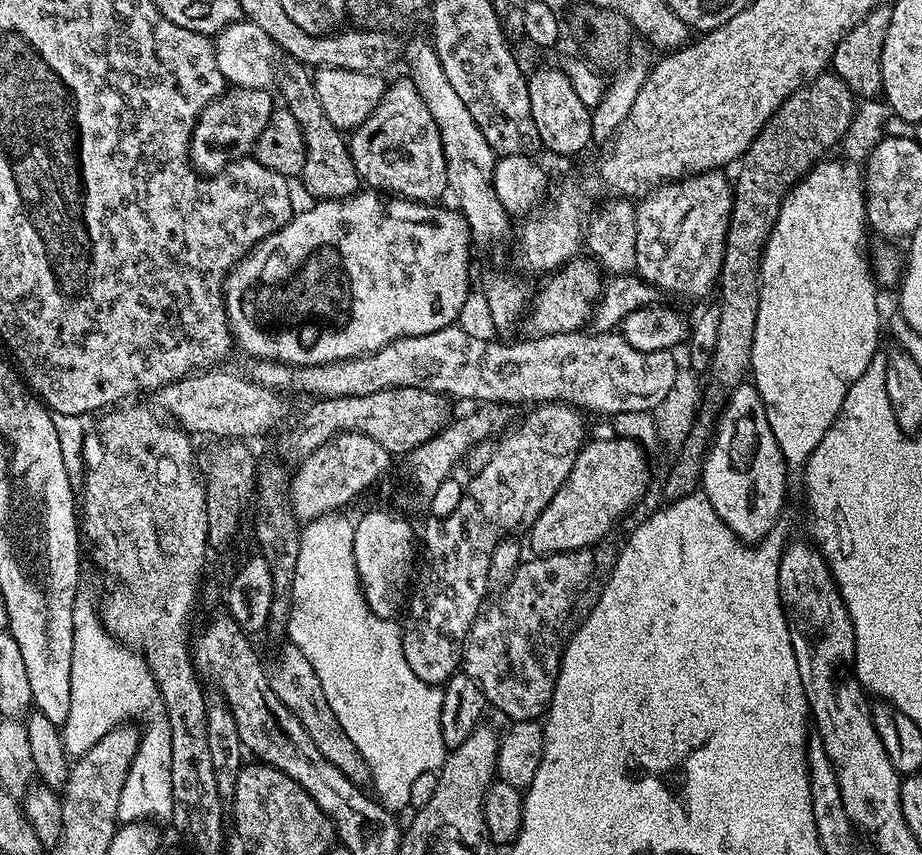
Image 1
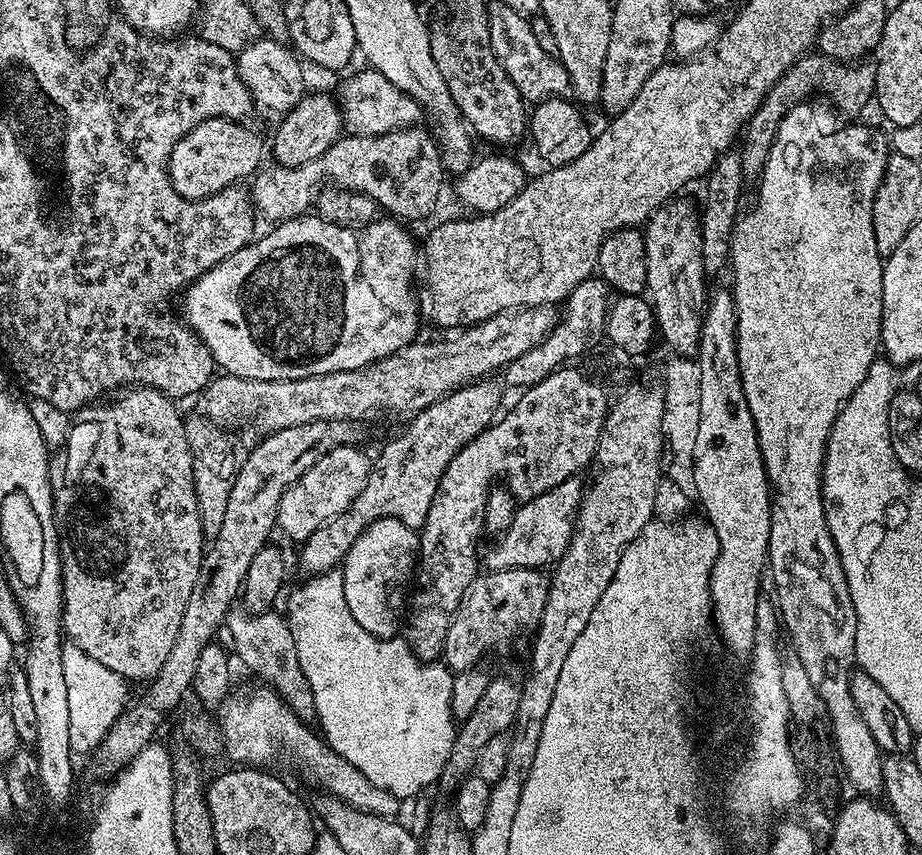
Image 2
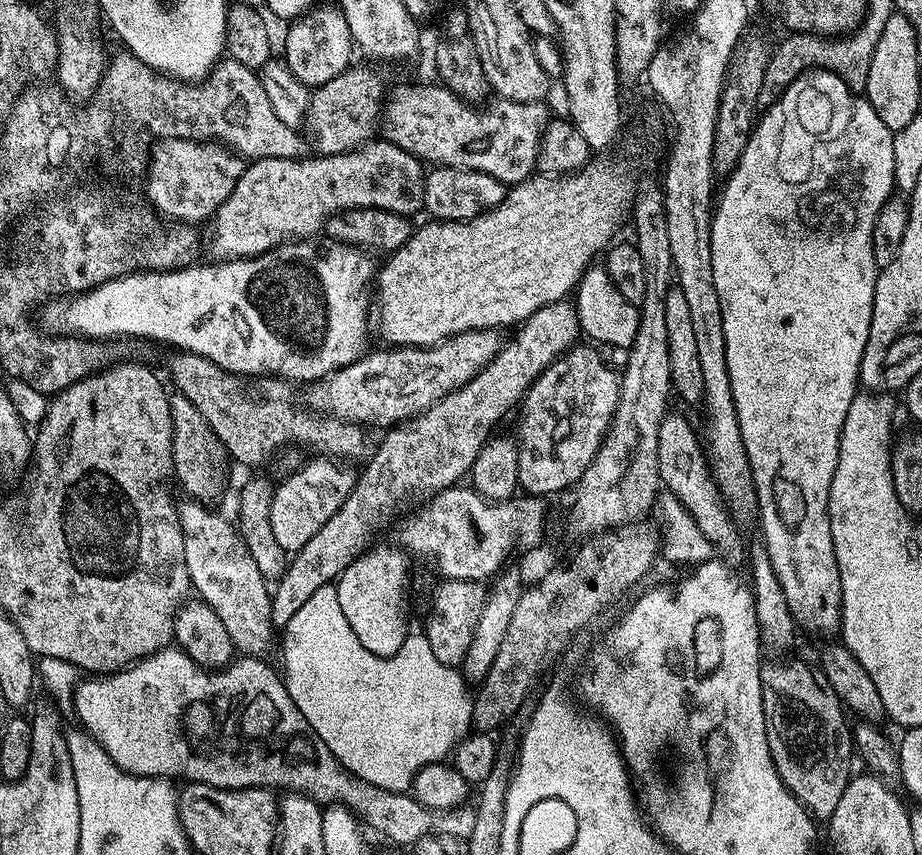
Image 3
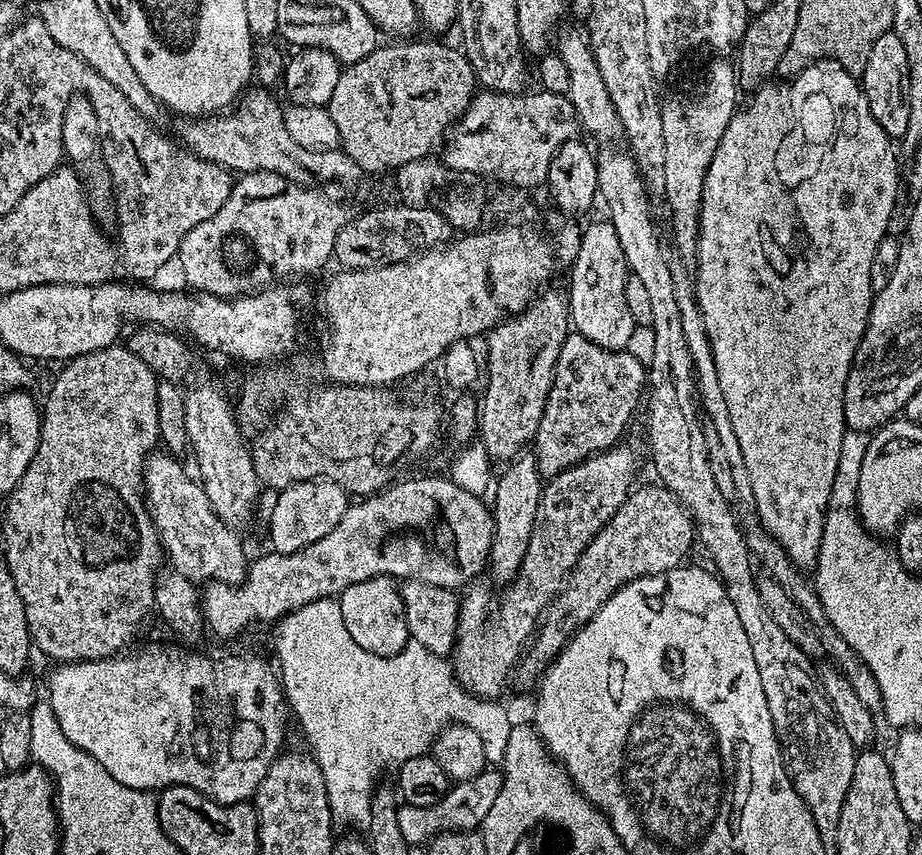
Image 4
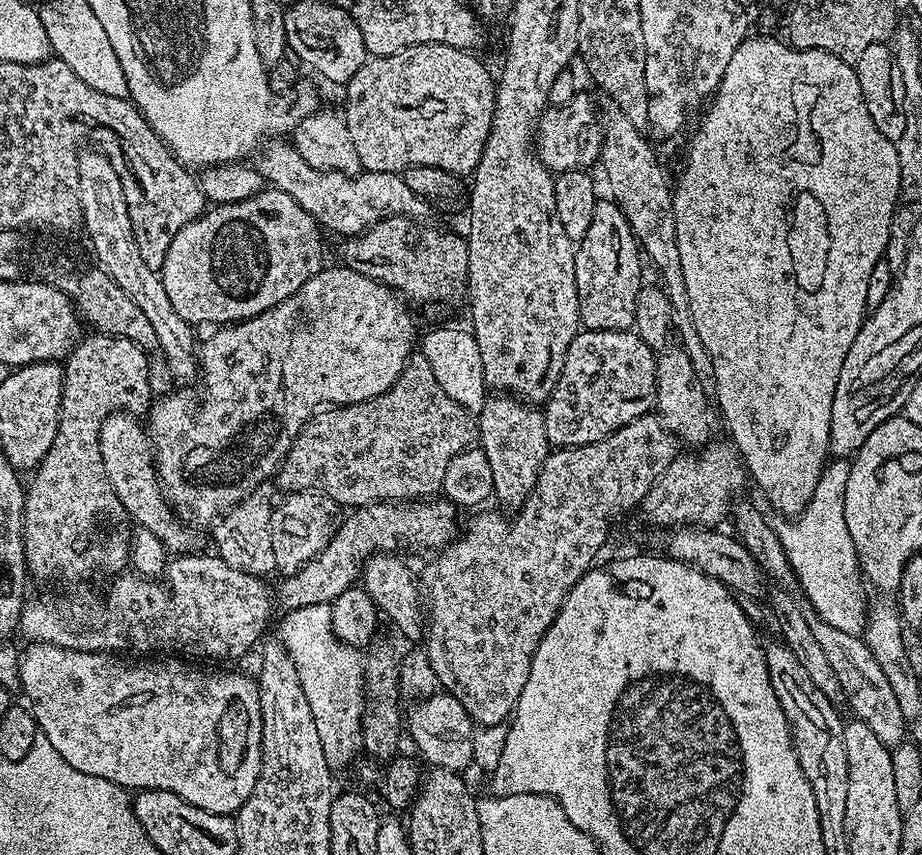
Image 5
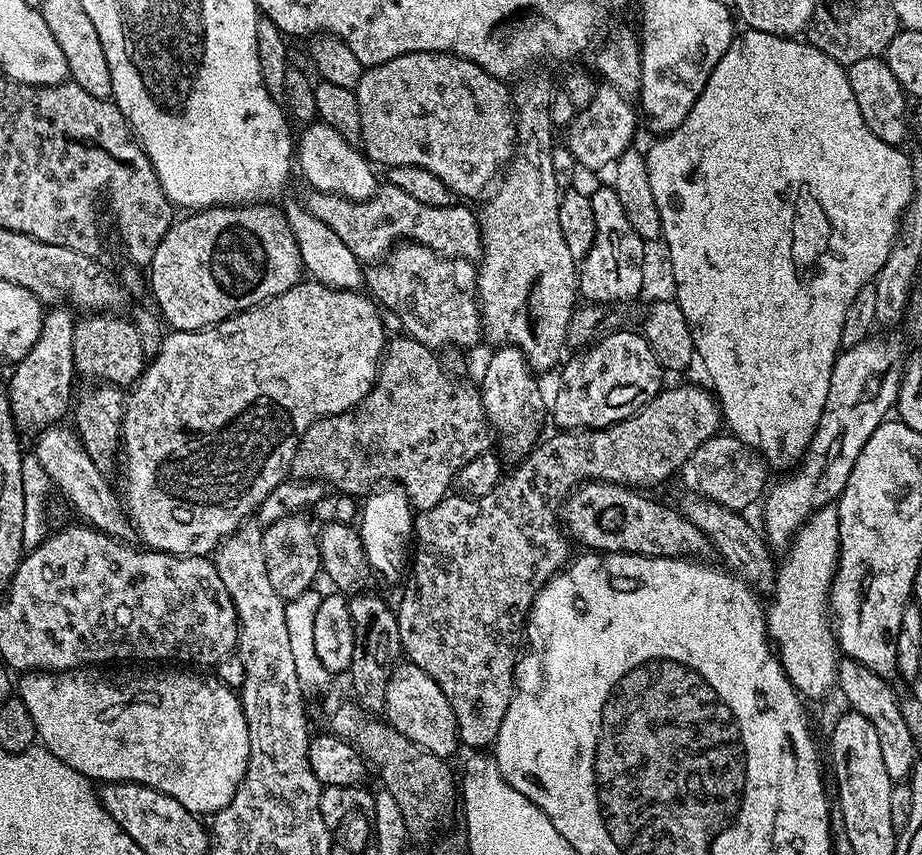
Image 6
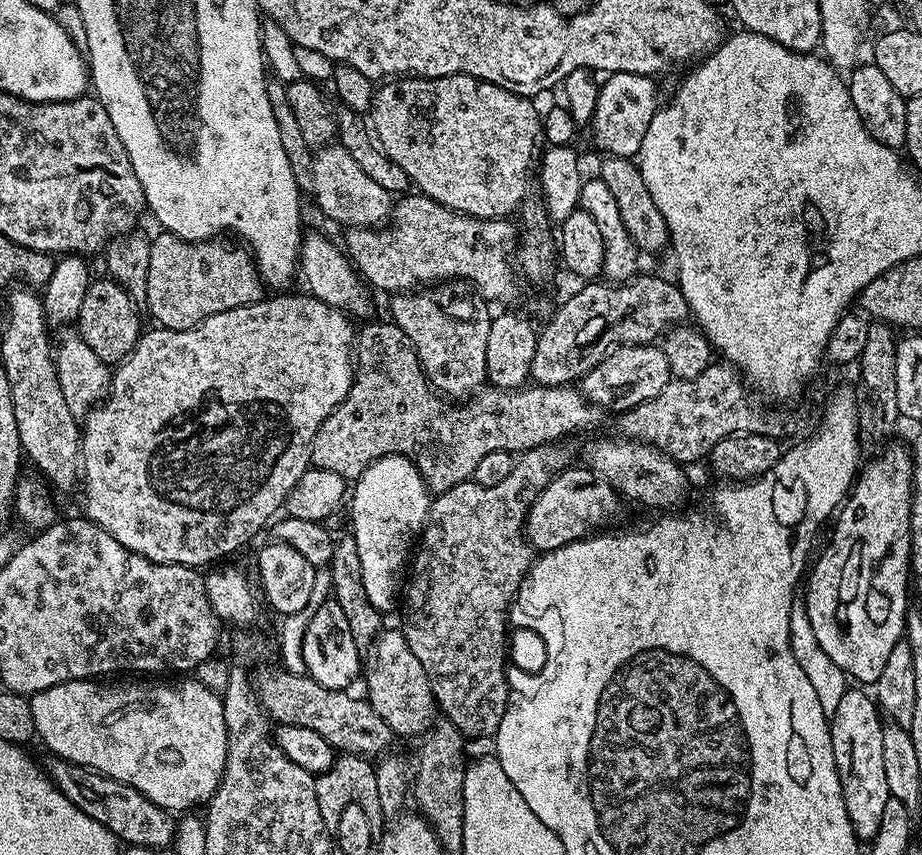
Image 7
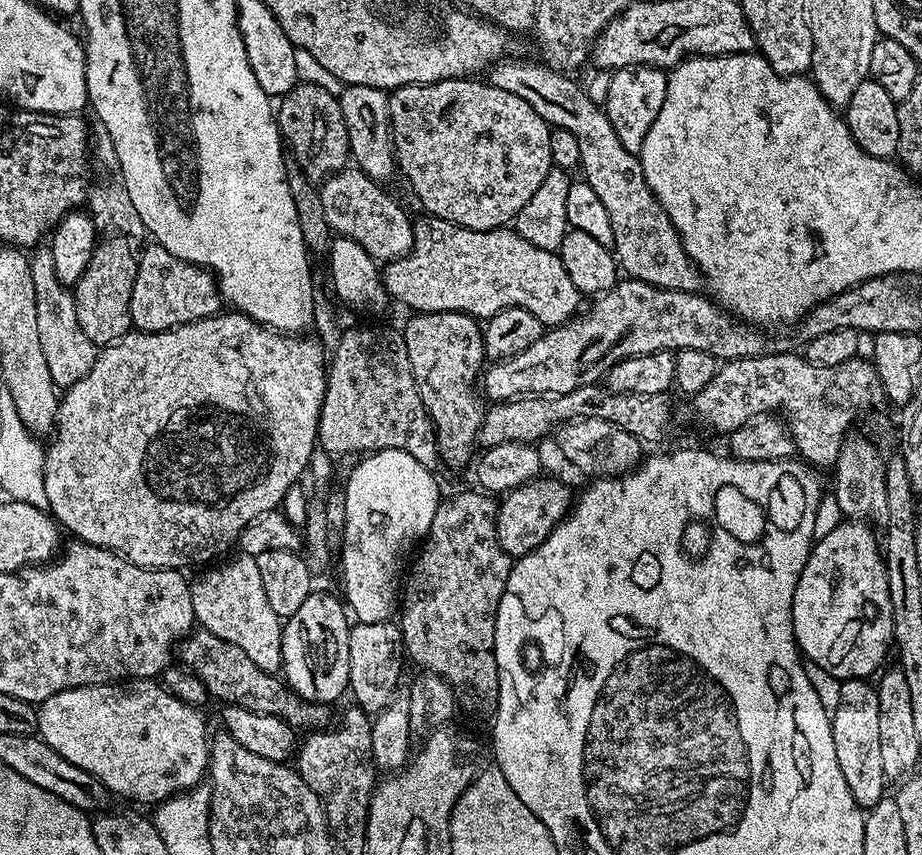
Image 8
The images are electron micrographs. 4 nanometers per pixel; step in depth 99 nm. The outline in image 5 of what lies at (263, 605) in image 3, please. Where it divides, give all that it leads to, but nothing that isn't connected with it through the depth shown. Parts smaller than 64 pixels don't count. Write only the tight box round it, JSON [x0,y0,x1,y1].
[100,412,197,553]

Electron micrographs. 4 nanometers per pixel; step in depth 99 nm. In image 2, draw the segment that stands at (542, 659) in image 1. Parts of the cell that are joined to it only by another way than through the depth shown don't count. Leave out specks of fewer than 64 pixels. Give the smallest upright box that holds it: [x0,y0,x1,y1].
[443,568,549,673]

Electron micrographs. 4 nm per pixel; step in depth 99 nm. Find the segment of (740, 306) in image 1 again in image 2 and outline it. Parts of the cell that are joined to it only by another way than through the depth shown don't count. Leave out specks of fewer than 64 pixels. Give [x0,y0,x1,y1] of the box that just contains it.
[738,54,876,177]

